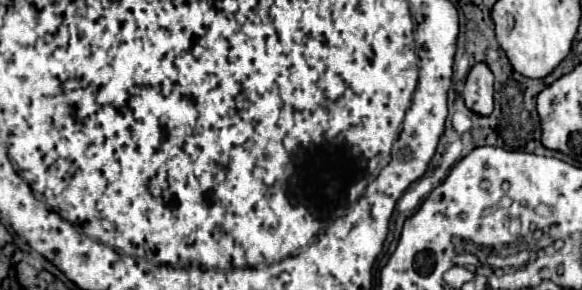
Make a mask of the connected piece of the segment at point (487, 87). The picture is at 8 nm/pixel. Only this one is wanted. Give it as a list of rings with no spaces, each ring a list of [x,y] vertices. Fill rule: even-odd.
[[[485,63],[471,67],[463,89],[463,99],[467,109],[475,115],[487,117],[493,113],[493,73]]]

